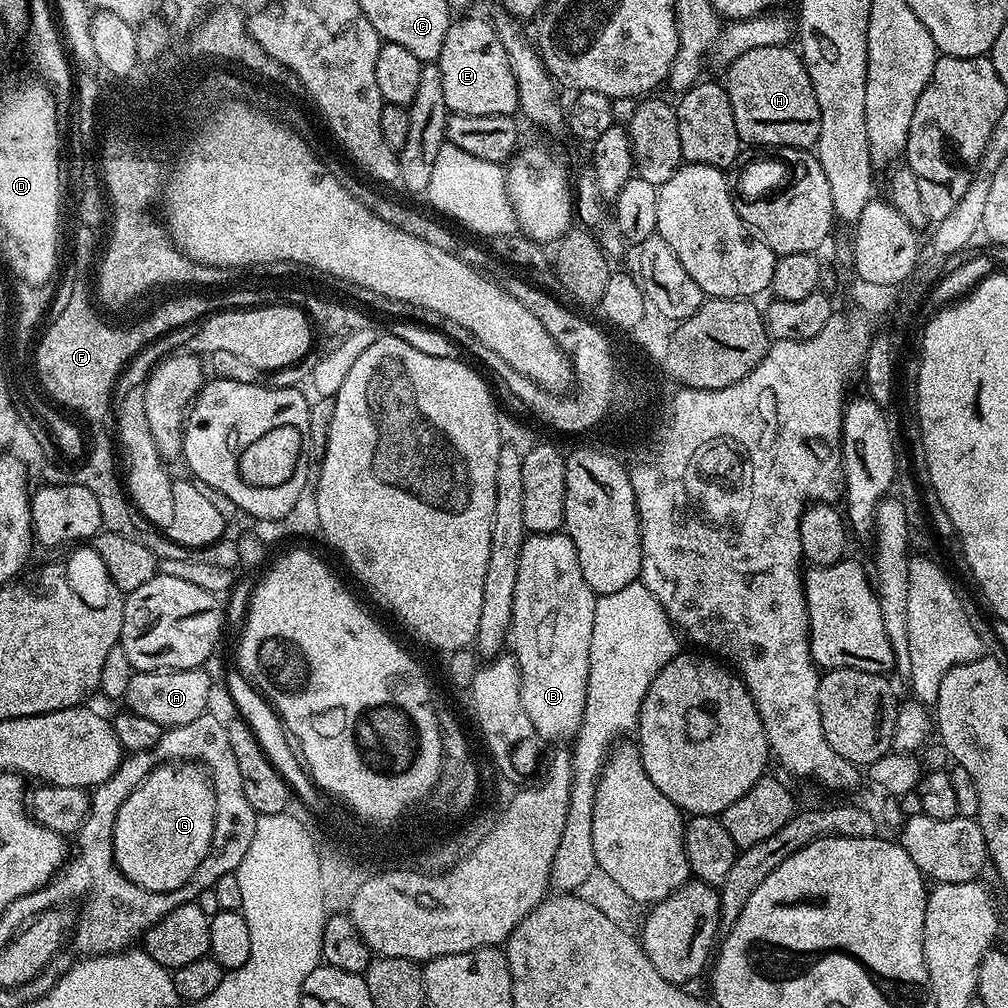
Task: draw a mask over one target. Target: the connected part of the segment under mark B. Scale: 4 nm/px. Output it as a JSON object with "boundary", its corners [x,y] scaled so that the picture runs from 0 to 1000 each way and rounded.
{"boundary":[[[559,527],[547,528],[541,532],[533,532],[531,530],[525,531],[520,537],[518,542],[518,554],[514,554],[514,573],[510,577],[510,609],[508,610],[508,626],[506,628],[506,647],[507,650],[512,653],[512,660],[516,663],[516,692],[518,694],[518,700],[522,704],[522,708],[526,712],[526,716],[530,718],[530,724],[537,735],[544,736],[544,734],[561,734],[561,736],[566,735],[570,731],[571,725],[575,723],[575,717],[577,716],[577,708],[579,707],[579,701],[581,700],[581,677],[583,676],[583,666],[585,665],[585,629],[589,629],[589,601],[591,600],[593,592],[590,587],[585,585],[585,581],[581,581],[581,573],[577,573],[577,565],[573,562],[573,550],[569,546],[567,536]]]}

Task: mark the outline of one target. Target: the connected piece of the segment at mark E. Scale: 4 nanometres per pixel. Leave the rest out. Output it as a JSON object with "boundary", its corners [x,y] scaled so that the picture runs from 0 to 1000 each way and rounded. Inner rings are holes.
{"boundary":[[[464,16],[461,20],[449,19],[442,30],[442,42],[438,42],[438,50],[435,61],[438,69],[438,89],[442,89],[442,105],[445,112],[466,113],[467,115],[506,115],[511,116],[516,106],[514,85],[510,81],[510,69],[506,69],[506,58],[502,58],[502,50],[498,42],[494,42],[494,34],[483,19],[475,20],[472,16]]]}

